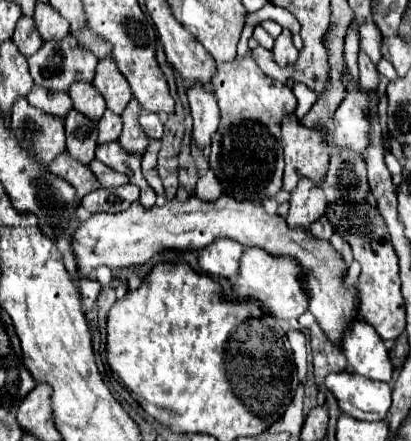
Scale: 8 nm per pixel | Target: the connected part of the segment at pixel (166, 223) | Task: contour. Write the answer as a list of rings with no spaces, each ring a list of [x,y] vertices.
[[[221,195],[215,203],[205,203],[197,197],[187,201],[171,201],[163,207],[143,209],[141,203],[133,203],[121,213],[93,213],[81,221],[71,241],[71,251],[77,259],[77,271],[81,277],[95,277],[97,267],[107,265],[109,269],[139,267],[149,263],[163,251],[199,251],[217,237],[229,237],[243,247],[259,247],[273,257],[291,257],[299,263],[303,275],[303,289],[309,297],[309,311],[321,323],[325,335],[339,345],[341,333],[345,333],[355,311],[355,293],[343,289],[341,279],[345,275],[345,263],[331,247],[329,241],[317,241],[301,229],[289,229],[279,215],[267,215],[263,205],[251,201],[233,201],[229,195]]]

